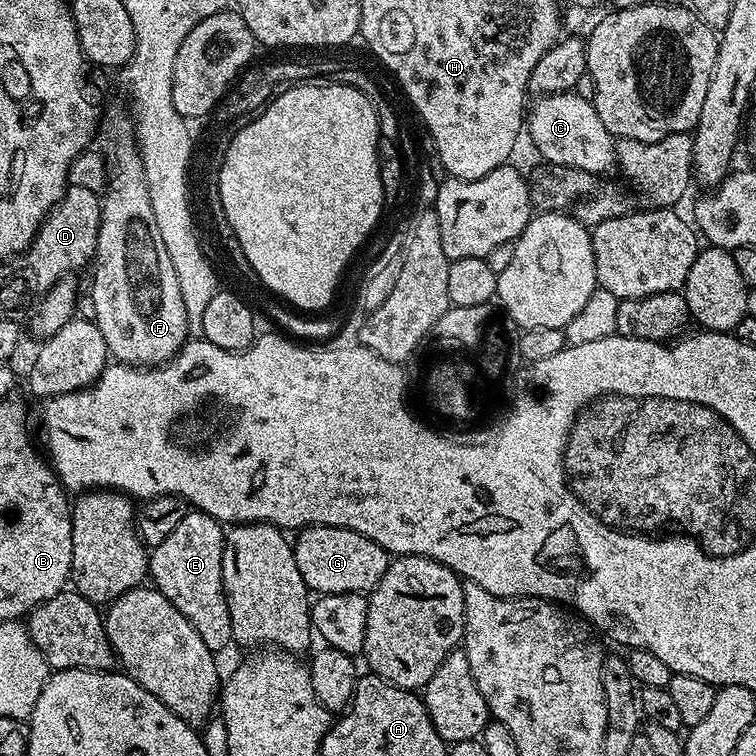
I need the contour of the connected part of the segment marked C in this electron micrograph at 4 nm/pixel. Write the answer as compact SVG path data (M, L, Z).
M574 90L571 92L559 92L558 94L554 94L553 96L541 96L539 99L535 101L536 105L531 105L530 111L526 116L526 136L532 139L532 144L537 148L538 151L541 152L545 157L543 158L547 163L550 164L561 164L562 166L566 166L567 168L577 168L578 170L586 170L587 172L594 172L597 174L608 174L608 171L611 168L614 168L614 165L617 163L616 158L616 140L610 135L610 133L606 130L606 126L602 122L602 118L598 118L598 110L594 107L591 100L587 100L586 98L582 98L576 93Z

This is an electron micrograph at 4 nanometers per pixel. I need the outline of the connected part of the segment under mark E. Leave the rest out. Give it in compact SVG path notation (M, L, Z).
M195 510L185 511L183 518L178 522L171 534L158 542L156 548L151 549L148 557L148 571L151 583L159 590L172 605L198 630L198 638L206 642L206 646L214 654L220 654L227 644L233 643L232 619L228 609L228 599L224 593L222 582L222 550L224 549L224 533L220 521L215 520L210 514Z

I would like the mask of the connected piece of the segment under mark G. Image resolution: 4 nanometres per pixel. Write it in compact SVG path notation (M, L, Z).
M321 524L299 529L294 536L292 553L309 593L326 596L343 592L371 593L378 586L382 574L386 574L390 563L390 553L378 546L378 542L354 530Z

